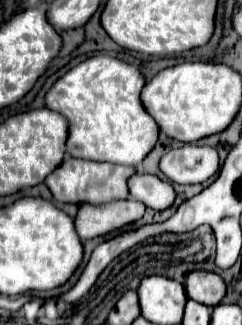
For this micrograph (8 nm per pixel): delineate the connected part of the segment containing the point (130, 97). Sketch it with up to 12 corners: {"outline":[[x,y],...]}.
{"outline":[[89,57],[45,107],[67,155],[139,165],[159,135],[137,65]]}

